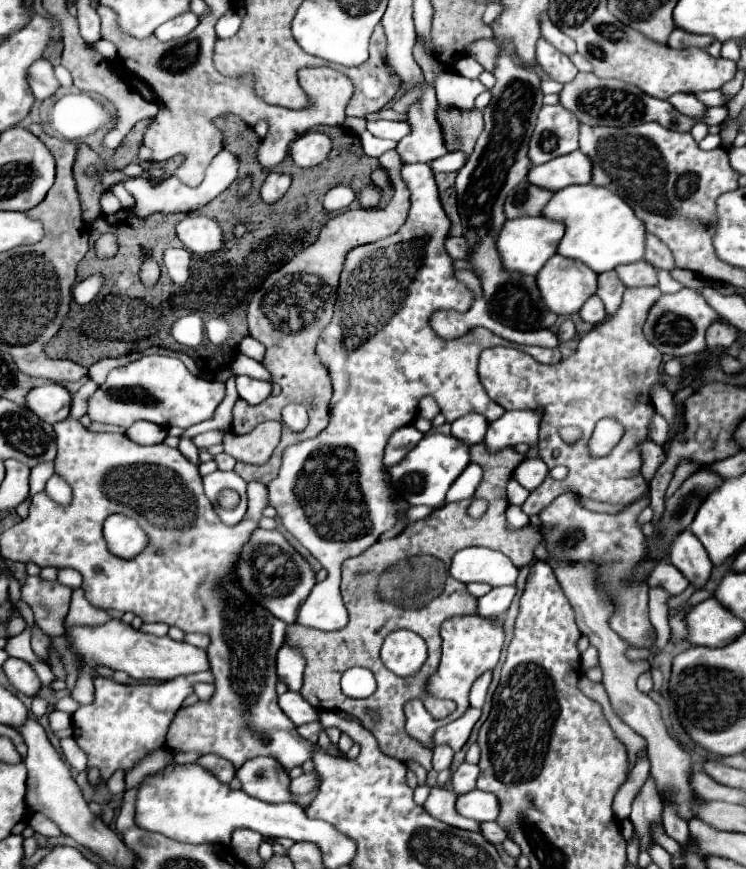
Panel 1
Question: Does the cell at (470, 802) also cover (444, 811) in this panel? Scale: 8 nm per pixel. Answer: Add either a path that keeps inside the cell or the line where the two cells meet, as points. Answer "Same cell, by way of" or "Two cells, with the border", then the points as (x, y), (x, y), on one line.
Two cells, with the border (458, 796), (455, 803), (457, 813), (460, 813), (463, 817), (466, 817), (467, 819), (474, 819), (480, 822)

